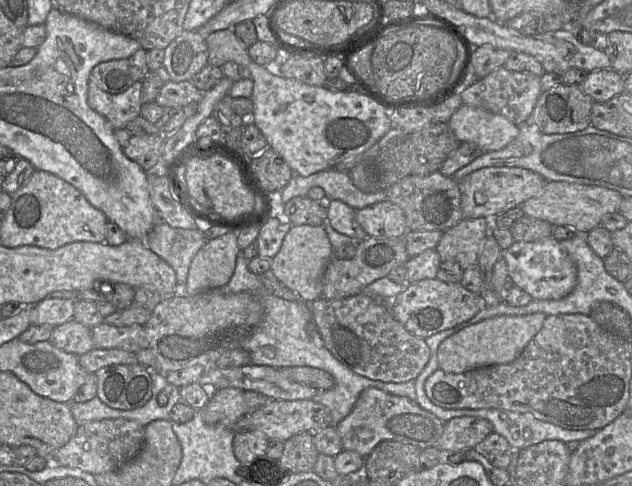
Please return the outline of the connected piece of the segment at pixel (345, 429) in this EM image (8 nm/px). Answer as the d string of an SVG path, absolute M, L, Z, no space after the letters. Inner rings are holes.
M376 388L360 394L351 413L336 425L342 447L366 457L382 441L397 441L425 449L437 446L446 422L407 397L391 395Z

